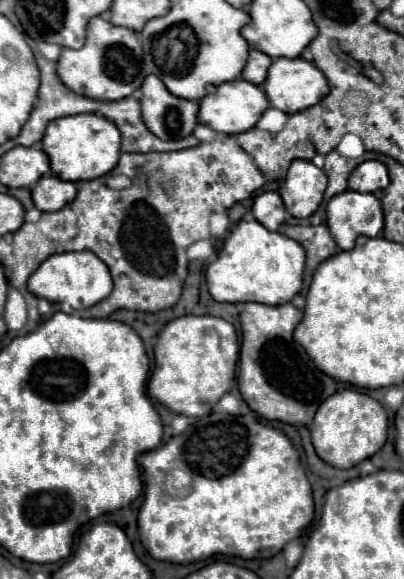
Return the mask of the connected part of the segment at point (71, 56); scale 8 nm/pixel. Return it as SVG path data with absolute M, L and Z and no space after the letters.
M95 16L87 26L87 42L79 50L63 48L61 58L57 62L57 74L61 82L71 88L75 94L93 100L121 100L131 96L143 82L141 76L143 48L137 34L129 28L115 26Z

